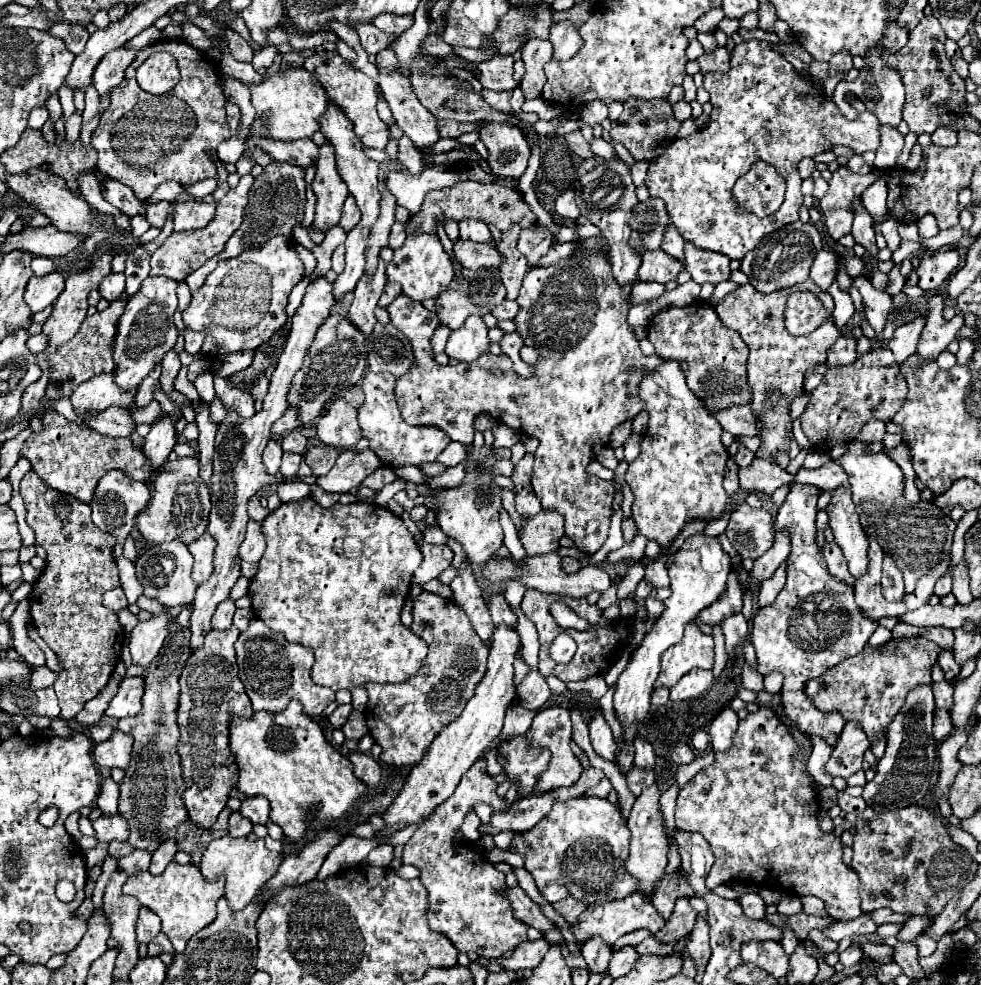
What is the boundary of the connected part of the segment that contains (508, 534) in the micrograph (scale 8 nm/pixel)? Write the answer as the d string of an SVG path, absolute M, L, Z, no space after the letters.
M501 508L500 510L500 523L504 530L504 545L509 550L510 554L517 562L518 569L521 566L523 557L526 555L524 548L519 540L518 532L516 531L515 525L510 519L508 513Z

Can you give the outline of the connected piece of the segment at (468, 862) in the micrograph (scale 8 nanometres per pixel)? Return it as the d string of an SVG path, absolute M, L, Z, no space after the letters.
M477 760L461 778L457 792L453 792L445 804L437 806L429 820L415 830L403 850L403 864L411 864L421 872L419 880L429 892L429 912L425 914L429 928L449 936L459 952L475 952L483 958L501 958L507 952L513 952L517 944L527 940L529 930L529 926L513 916L513 908L503 894L507 890L505 874L487 862L487 850L483 846L471 846L465 840L455 840L465 816L473 810L473 804L485 802L493 812L507 812L509 806L519 800L499 796L497 788L499 784L487 772L487 760Z

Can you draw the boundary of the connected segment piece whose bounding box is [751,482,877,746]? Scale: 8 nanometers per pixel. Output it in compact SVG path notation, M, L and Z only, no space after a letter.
M791 482L789 494L775 516L777 530L789 530L793 550L787 558L787 584L777 594L775 602L759 608L757 616L753 618L751 628L751 644L757 652L759 672L767 676L773 670L785 674L781 700L785 706L785 714L791 722L795 722L797 730L805 734L821 736L827 744L835 744L837 736L841 734L845 720L841 714L819 712L813 702L803 694L803 684L809 678L817 678L827 668L843 662L849 656L861 652L875 632L877 624L863 616L861 608L857 608L853 598L853 588L845 582L833 578L827 570L823 556L819 556L815 544L815 516L817 516L817 498L819 488L811 484Z

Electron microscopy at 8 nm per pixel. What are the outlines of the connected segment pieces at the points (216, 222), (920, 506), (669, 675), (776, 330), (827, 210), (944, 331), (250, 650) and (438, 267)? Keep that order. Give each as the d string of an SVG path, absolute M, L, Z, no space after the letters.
M245 174L235 190L229 190L221 202L217 202L217 212L215 218L211 220L211 224L203 230L197 232L187 232L187 234L171 234L165 244L161 248L157 248L151 256L151 276L167 276L173 280L185 280L193 270L197 270L199 266L203 266L205 260L209 260L211 256L219 254L225 246L225 242L229 240L229 236L239 228L241 220L243 220L243 212L245 212L245 204L247 204L247 192L253 184L253 176Z
M853 440L849 450L837 462L849 474L853 504L865 534L873 536L881 544L883 552L895 560L897 568L903 572L905 592L913 592L917 580L929 574L941 560L945 560L945 556L951 554L953 534L957 528L955 520L951 520L951 516L937 508L931 500L907 502L903 496L903 470L885 452L869 454L863 444Z
M694 622L686 625L684 636L679 644L665 650L661 660L661 672L655 686L673 688L685 672L693 668L711 670L713 666L713 636L703 634Z
M811 280L803 284L795 284L793 288L761 294L751 284L743 284L737 290L729 292L723 302L715 308L721 322L727 328L733 328L741 334L745 344L749 346L749 360L747 360L747 380L751 390L751 410L757 416L757 422L761 424L761 432L757 434L761 438L761 446L755 452L755 458L765 458L769 462L775 462L777 452L789 450L791 444L791 402L793 398L801 396L803 390L803 378L809 366L815 366L817 362L825 360L829 346L837 340L839 330L835 328L833 320L827 320L809 336L791 336L785 328L785 300L789 294L797 291L810 291L827 308L827 312L833 312L833 298L819 290Z
M841 166L837 172L833 172L833 178L829 180L829 190L819 200L819 210L825 216L825 226L829 234L835 240L851 232L853 222L851 200L855 196L861 196L863 190L871 186L875 180L877 180L875 172L861 176L853 174L847 166Z
M934 295L927 304L927 322L917 346L917 354L923 360L935 360L943 350L947 350L949 342L957 338L963 328L963 316L955 316L953 320L945 320L942 316L944 309L941 295Z
M251 618L249 628L241 632L239 640L235 642L235 652L239 678L245 684L245 692L251 698L255 712L281 712L289 706L291 700L297 700L303 706L303 712L315 718L321 716L321 712L335 700L333 690L311 680L311 666L315 662L313 650L271 632L259 618Z
M423 232L409 236L403 248L399 248L393 254L393 260L387 264L387 280L401 284L403 294L417 302L423 302L427 298L437 298L441 292L445 292L445 288L449 288L449 280L453 280L453 276L455 272L451 268L451 260L445 254L439 238Z

